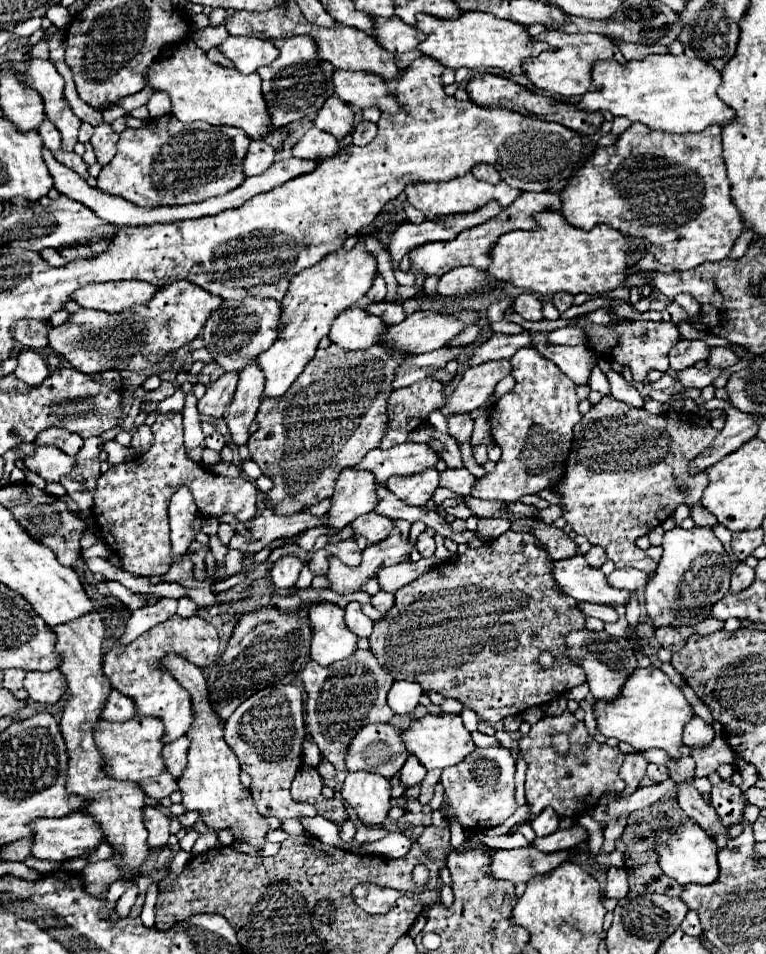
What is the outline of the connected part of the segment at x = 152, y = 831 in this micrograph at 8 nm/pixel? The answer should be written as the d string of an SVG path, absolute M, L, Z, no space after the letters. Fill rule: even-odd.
M145 807L145 827L149 831L149 847L163 849L169 841L169 817L159 807Z

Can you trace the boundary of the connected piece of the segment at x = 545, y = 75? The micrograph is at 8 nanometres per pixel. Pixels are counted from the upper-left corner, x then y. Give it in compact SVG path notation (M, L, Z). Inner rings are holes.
M543 31L541 35L533 37L533 41L545 41L549 43L549 51L543 51L535 59L525 59L523 61L523 71L525 77L537 87L551 91L553 95L561 97L581 97L589 83L591 83L591 65L599 59L615 59L617 63L625 63L623 55L617 51L617 45L611 43L607 35L597 35L597 33L587 33L587 35L569 35L563 31Z

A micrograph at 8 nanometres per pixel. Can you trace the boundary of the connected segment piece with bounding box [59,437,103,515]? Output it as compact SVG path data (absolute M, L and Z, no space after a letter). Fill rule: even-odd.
M89 437L85 441L83 449L79 451L79 455L75 455L75 469L59 481L65 487L65 491L69 493L69 497L81 507L81 513L85 513L85 515L93 513L91 499L93 499L95 483L101 475L101 471L99 471L101 447L103 447L101 437Z

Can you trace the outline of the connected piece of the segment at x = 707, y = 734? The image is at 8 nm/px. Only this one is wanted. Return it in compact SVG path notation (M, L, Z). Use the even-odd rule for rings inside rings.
M697 715L691 717L691 721L683 727L683 743L687 747L695 747L699 743L711 743L713 741L713 727L707 725Z

